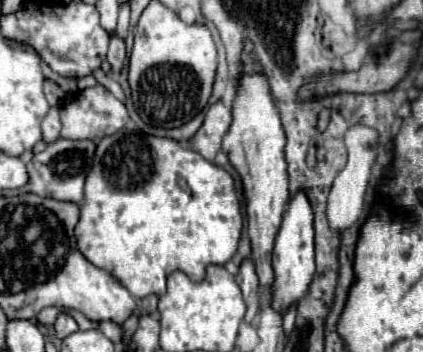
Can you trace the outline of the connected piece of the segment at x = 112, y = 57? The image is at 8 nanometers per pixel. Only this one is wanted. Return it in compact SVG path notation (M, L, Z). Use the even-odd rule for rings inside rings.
M112 35L112 39L110 39L110 49L108 49L108 63L112 65L114 71L120 71L124 59L126 59L124 41L122 41L118 35Z

